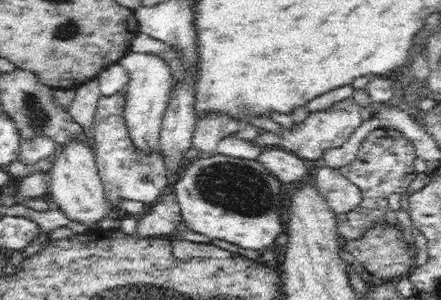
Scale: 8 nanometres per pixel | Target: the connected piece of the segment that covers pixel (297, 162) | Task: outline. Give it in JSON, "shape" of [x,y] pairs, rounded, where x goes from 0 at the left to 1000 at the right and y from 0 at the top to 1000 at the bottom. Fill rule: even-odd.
{"shape":[[[646,497],[594,503],[583,533],[642,613],[685,603],[701,580],[689,530]]]}

